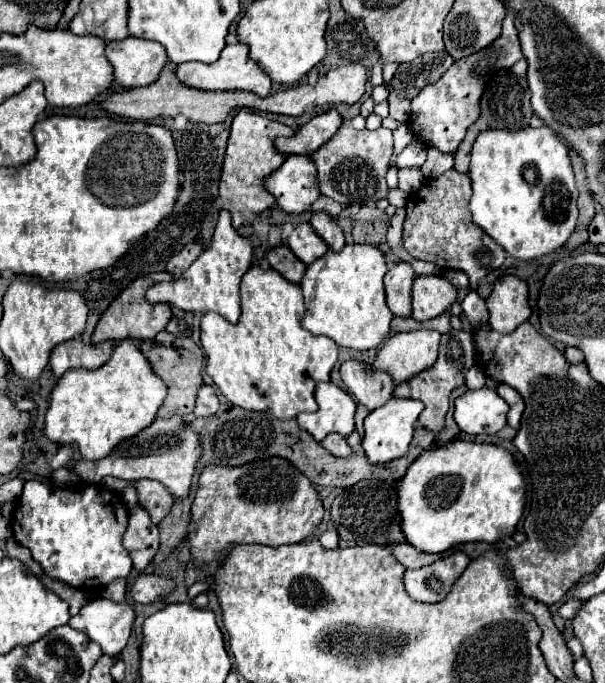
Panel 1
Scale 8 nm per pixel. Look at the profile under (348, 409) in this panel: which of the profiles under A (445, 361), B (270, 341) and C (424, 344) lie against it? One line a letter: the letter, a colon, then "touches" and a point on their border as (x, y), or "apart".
A: apart
B: touches (314, 399)
C: apart

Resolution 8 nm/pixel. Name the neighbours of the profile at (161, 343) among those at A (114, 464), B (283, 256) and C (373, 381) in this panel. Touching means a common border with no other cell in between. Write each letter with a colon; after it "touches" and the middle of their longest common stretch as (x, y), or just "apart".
A: touches (170, 417)
B: apart
C: apart

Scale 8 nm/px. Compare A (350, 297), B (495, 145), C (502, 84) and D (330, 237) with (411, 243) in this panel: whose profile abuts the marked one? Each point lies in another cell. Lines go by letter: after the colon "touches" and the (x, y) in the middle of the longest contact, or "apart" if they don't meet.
A: apart
B: touches (478, 225)
C: touches (459, 170)
D: apart

